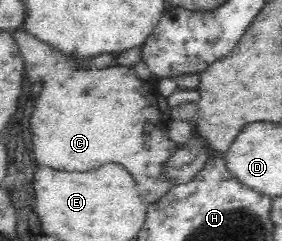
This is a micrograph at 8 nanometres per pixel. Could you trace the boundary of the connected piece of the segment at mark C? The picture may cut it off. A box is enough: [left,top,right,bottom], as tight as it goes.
[30,67,177,209]

